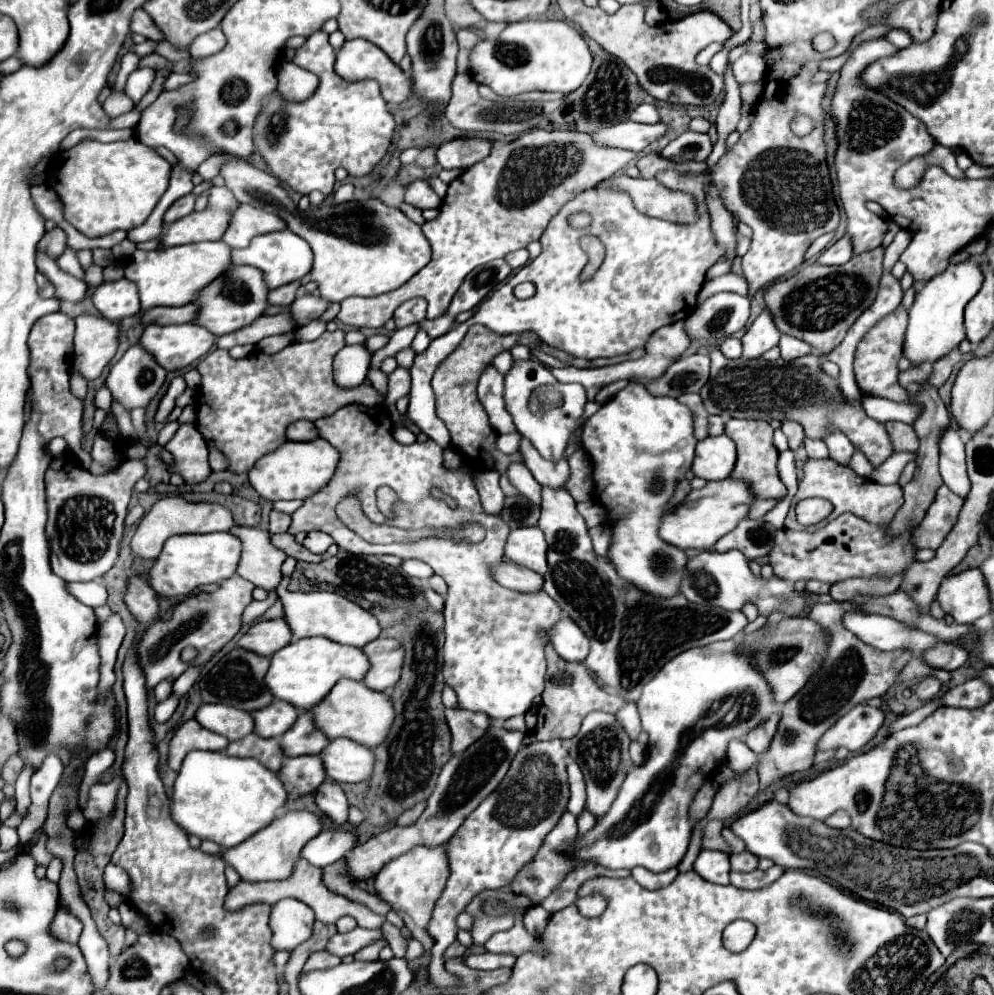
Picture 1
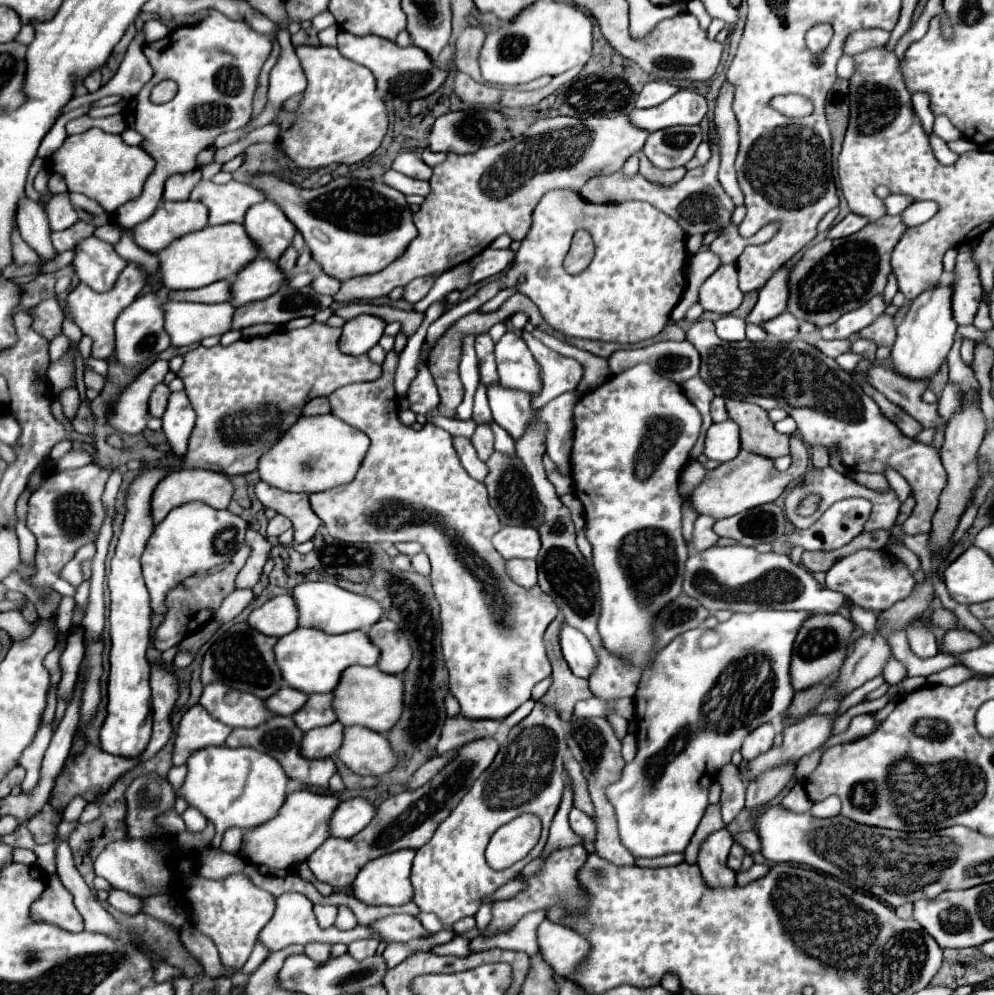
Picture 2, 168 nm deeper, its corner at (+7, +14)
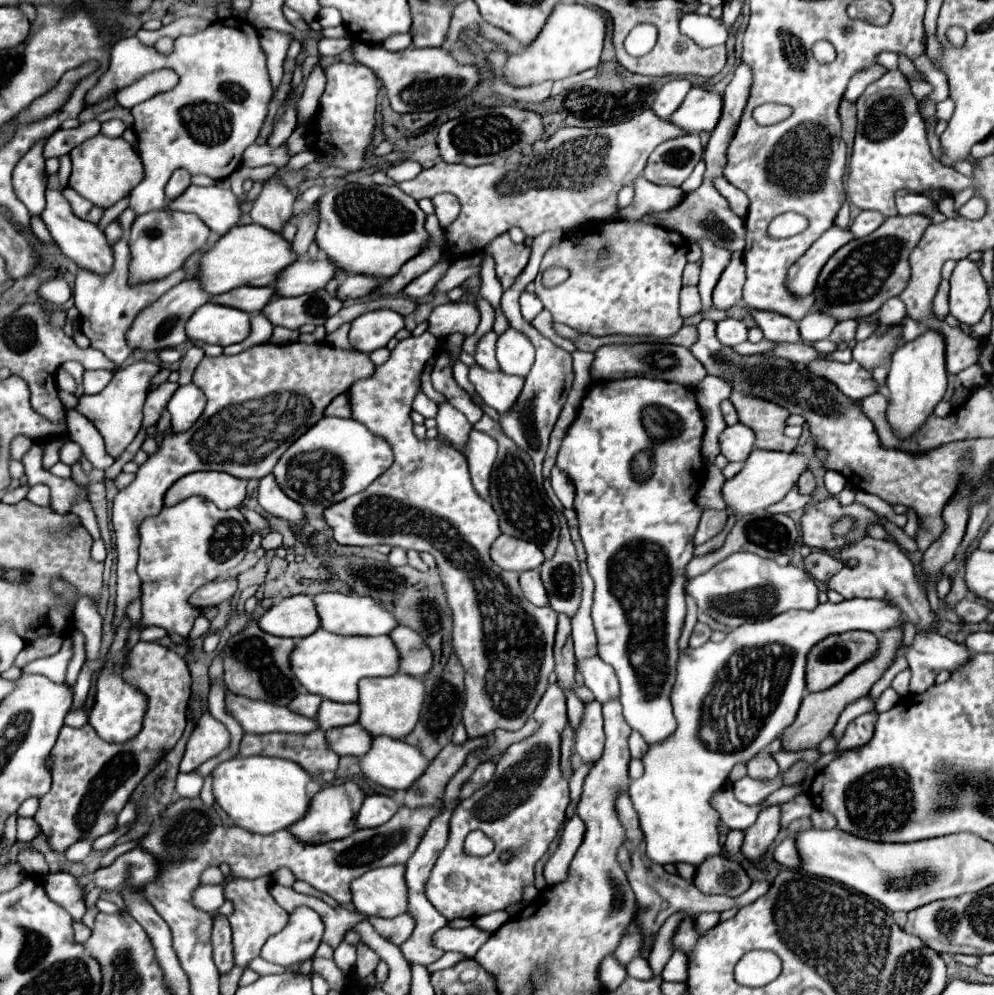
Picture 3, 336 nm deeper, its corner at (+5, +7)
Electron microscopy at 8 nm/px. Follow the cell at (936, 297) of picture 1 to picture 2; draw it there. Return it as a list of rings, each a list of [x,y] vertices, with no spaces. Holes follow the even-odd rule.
[[[935,285],[911,301],[909,311],[897,325],[897,339],[891,349],[891,361],[897,373],[915,379],[935,375],[939,365],[945,361],[957,333],[951,299],[953,299],[953,285]]]

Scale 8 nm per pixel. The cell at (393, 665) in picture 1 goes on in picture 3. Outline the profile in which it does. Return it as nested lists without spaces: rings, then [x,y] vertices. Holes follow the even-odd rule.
[[[397,626],[389,636],[395,640],[395,646],[399,648],[401,672],[423,678],[433,664],[431,648],[427,648],[425,640],[407,626]]]

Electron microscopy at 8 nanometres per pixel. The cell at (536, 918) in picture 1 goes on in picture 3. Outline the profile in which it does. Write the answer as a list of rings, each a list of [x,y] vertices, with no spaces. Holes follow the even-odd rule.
[[[446,952],[439,960],[427,966],[429,973],[433,973],[437,970],[448,968],[455,965],[457,962],[466,958],[465,955],[457,952]]]

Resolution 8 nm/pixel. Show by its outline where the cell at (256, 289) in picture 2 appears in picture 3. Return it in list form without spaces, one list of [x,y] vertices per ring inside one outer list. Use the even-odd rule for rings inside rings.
[[[299,258],[295,264],[285,268],[277,282],[275,282],[275,296],[301,296],[303,290],[321,290],[327,286],[329,280],[333,280],[337,268],[331,264],[331,260],[305,260]]]

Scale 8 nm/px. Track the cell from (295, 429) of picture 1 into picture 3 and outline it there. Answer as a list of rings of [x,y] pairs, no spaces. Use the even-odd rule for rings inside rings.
[[[339,394],[325,410],[327,416],[339,416],[339,418],[349,418],[351,416],[351,404],[347,394]]]

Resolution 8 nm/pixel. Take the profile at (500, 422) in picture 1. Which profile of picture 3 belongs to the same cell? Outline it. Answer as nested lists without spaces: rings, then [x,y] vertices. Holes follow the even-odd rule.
[[[487,332],[487,334],[483,334],[479,338],[479,342],[475,346],[473,358],[475,358],[477,364],[481,364],[487,370],[497,370],[499,368],[499,364],[495,360],[495,342],[497,342],[497,334],[495,332]]]

